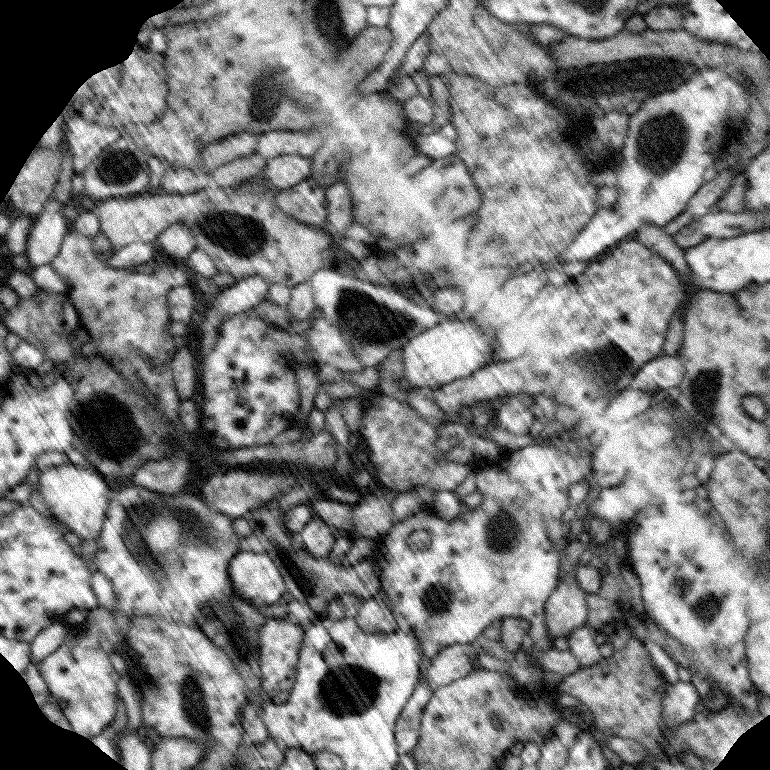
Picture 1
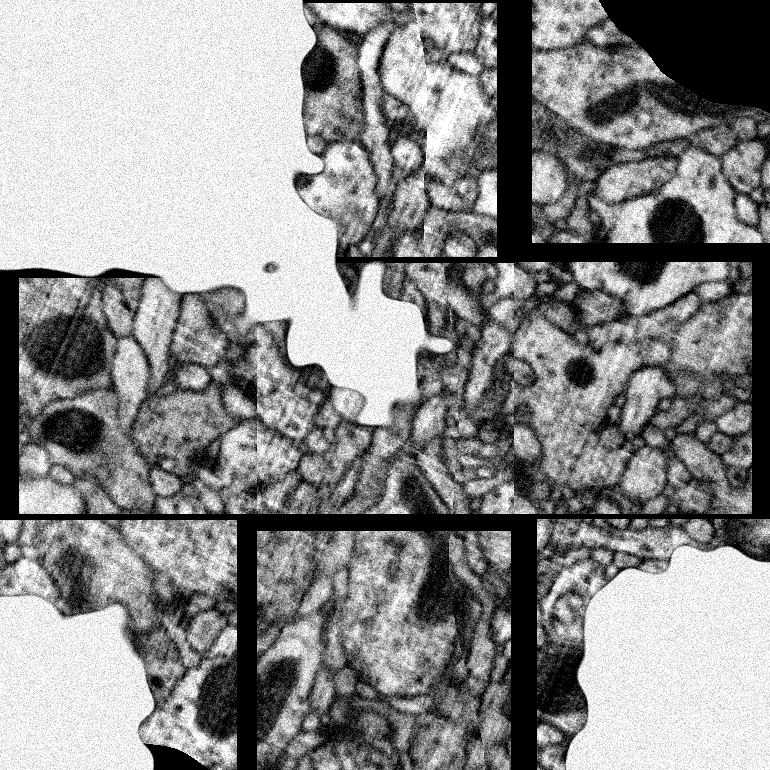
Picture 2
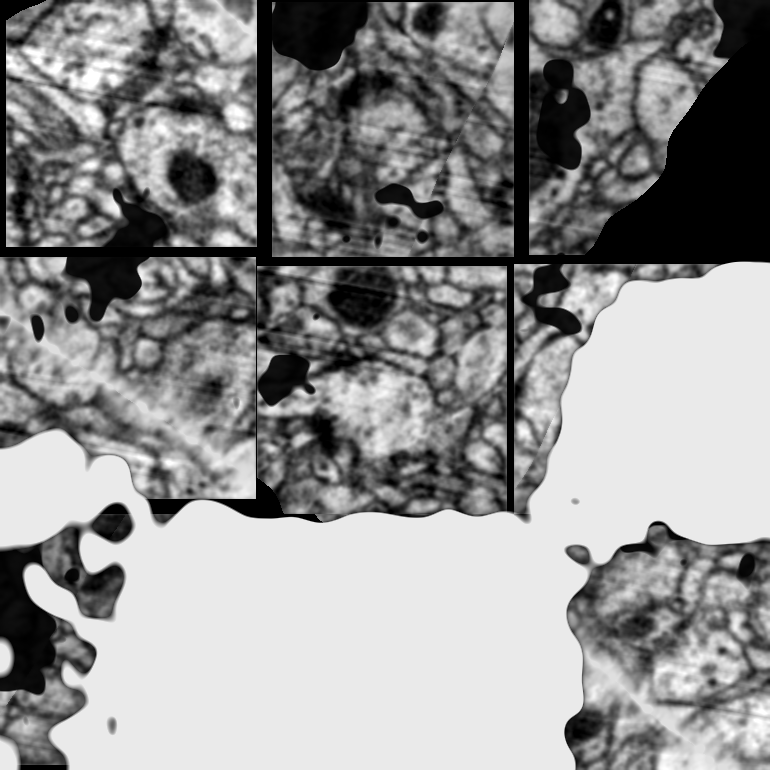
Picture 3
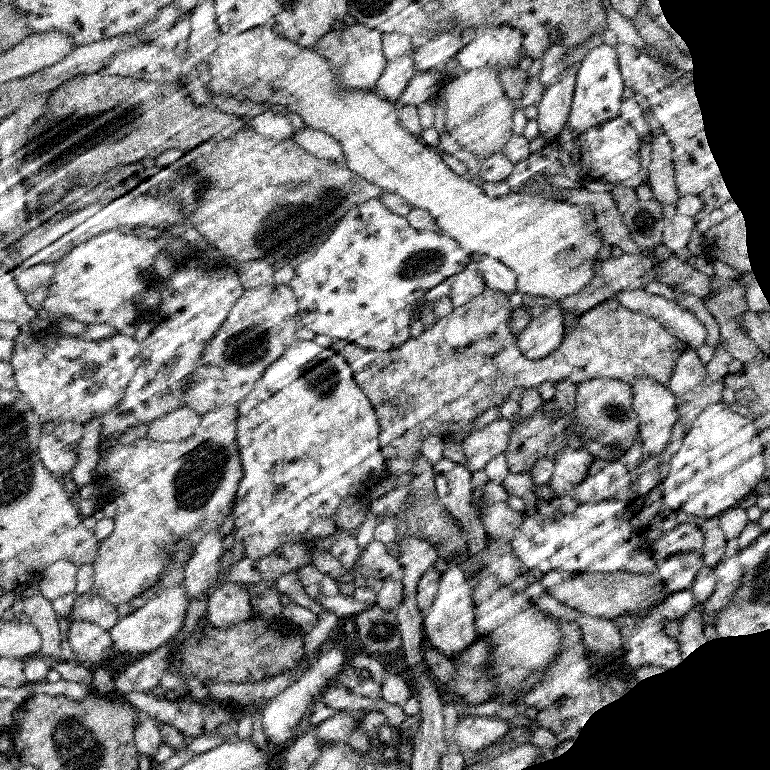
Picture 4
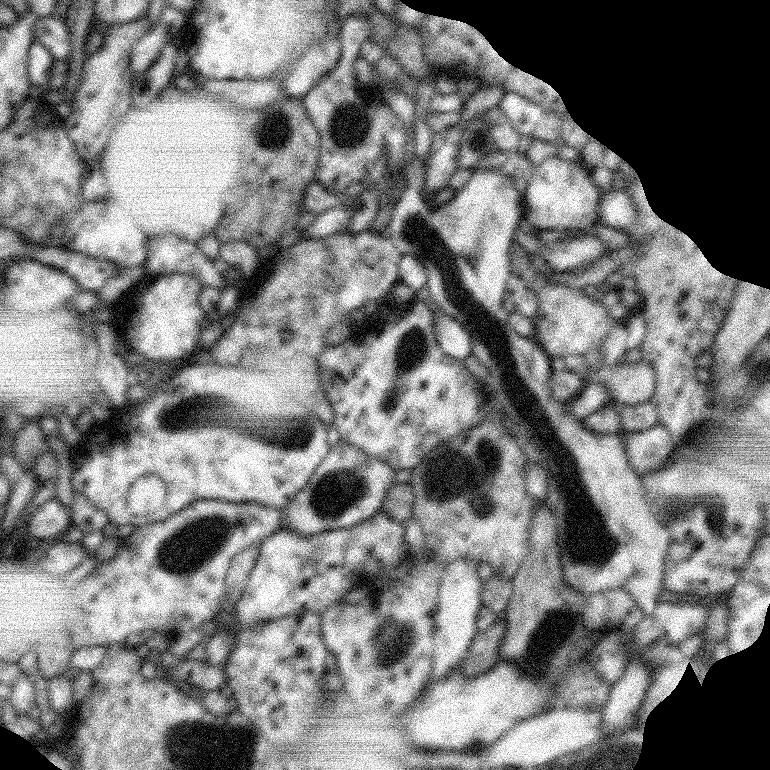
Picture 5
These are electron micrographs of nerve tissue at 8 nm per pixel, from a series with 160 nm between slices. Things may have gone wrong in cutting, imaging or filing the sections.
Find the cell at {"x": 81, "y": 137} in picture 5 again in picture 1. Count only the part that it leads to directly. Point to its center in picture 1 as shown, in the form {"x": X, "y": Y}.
{"x": 279, "y": 638}

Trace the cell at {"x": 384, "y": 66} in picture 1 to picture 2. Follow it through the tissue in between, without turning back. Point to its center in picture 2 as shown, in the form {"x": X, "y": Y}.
{"x": 131, "y": 372}

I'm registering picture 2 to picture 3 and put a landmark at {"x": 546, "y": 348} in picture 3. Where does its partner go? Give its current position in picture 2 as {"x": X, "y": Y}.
{"x": 704, "y": 353}

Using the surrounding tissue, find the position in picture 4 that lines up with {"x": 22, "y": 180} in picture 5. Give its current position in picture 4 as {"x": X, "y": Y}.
{"x": 555, "y": 667}

